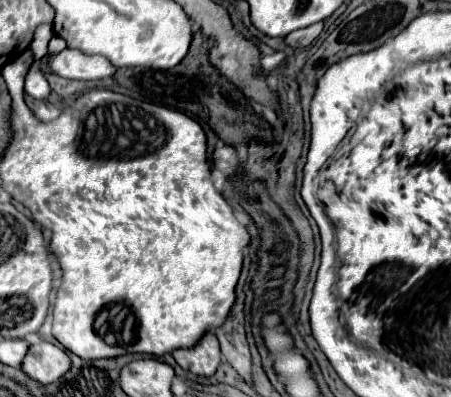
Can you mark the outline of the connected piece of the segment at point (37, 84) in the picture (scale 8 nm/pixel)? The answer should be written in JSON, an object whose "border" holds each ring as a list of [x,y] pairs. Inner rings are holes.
{"border":[[[39,60],[33,62],[33,66],[25,78],[25,92],[37,100],[47,100],[51,94],[51,88],[49,88],[45,76],[39,72],[39,64],[41,64]]]}

